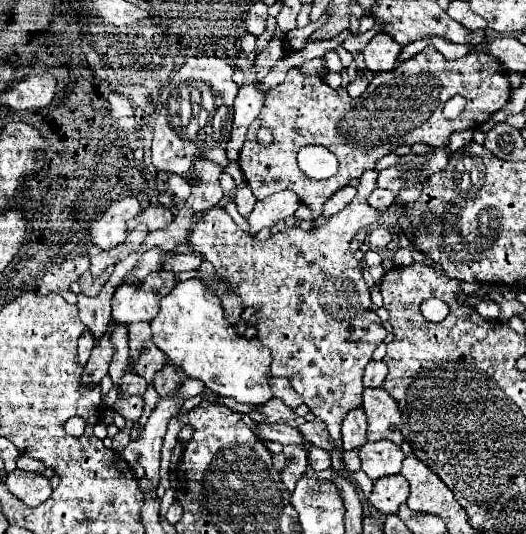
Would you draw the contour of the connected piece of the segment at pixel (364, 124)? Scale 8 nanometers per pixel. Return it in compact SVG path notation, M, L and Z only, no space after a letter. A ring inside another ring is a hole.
M428 46L414 58L398 62L394 70L374 74L360 98L352 98L346 88L330 88L322 76L302 76L302 70L292 68L282 84L268 90L260 116L248 128L238 164L258 200L282 190L292 190L302 204L308 204L318 216L324 202L338 188L348 186L350 180L372 170L382 156L392 154L398 146L428 144L442 148L448 144L452 132L478 128L498 112L508 98L510 84L504 66L480 50L456 60L446 60L434 46ZM456 94L468 100L466 108L456 120L446 120L442 106ZM260 128L268 128L274 134L274 142L266 146L258 144L256 132ZM306 144L320 144L338 158L338 174L334 174L334 178L312 180L296 166L296 154L300 146Z

